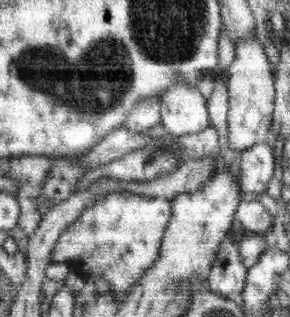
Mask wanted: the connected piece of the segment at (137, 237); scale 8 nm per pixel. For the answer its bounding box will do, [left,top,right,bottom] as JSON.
[51,193,172,301]

